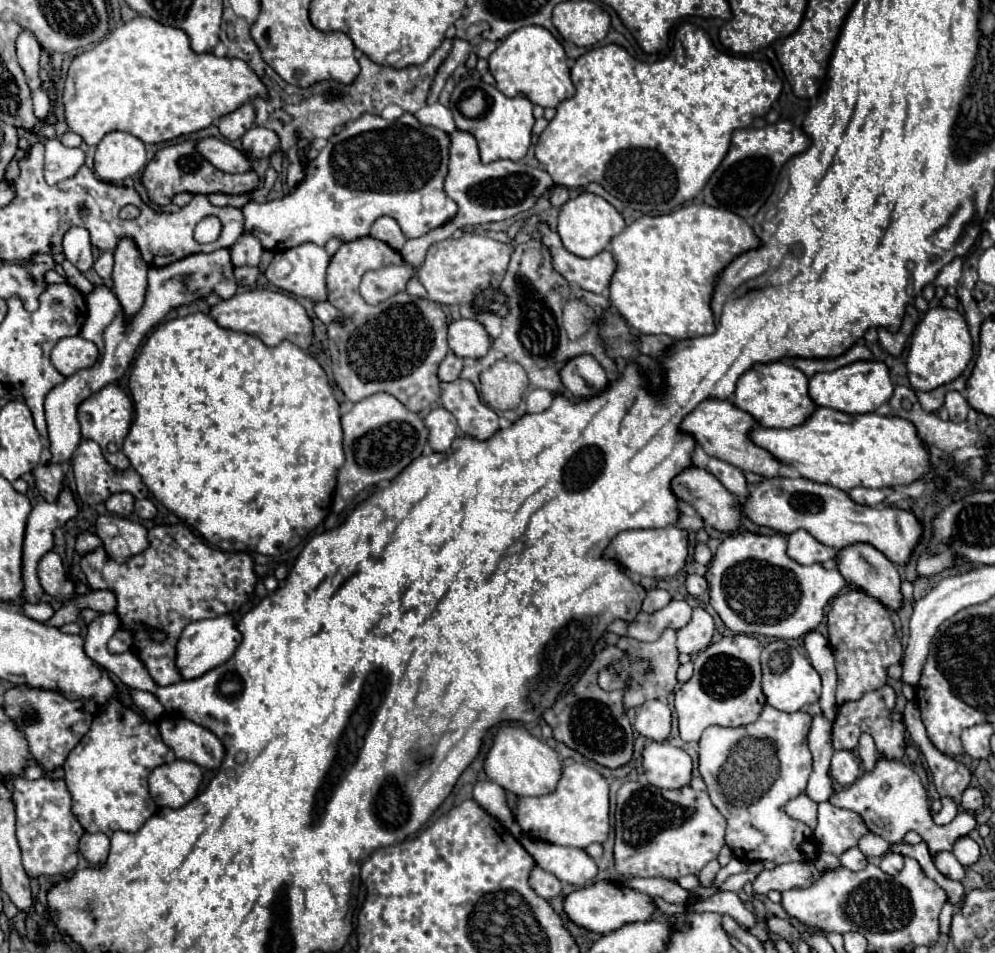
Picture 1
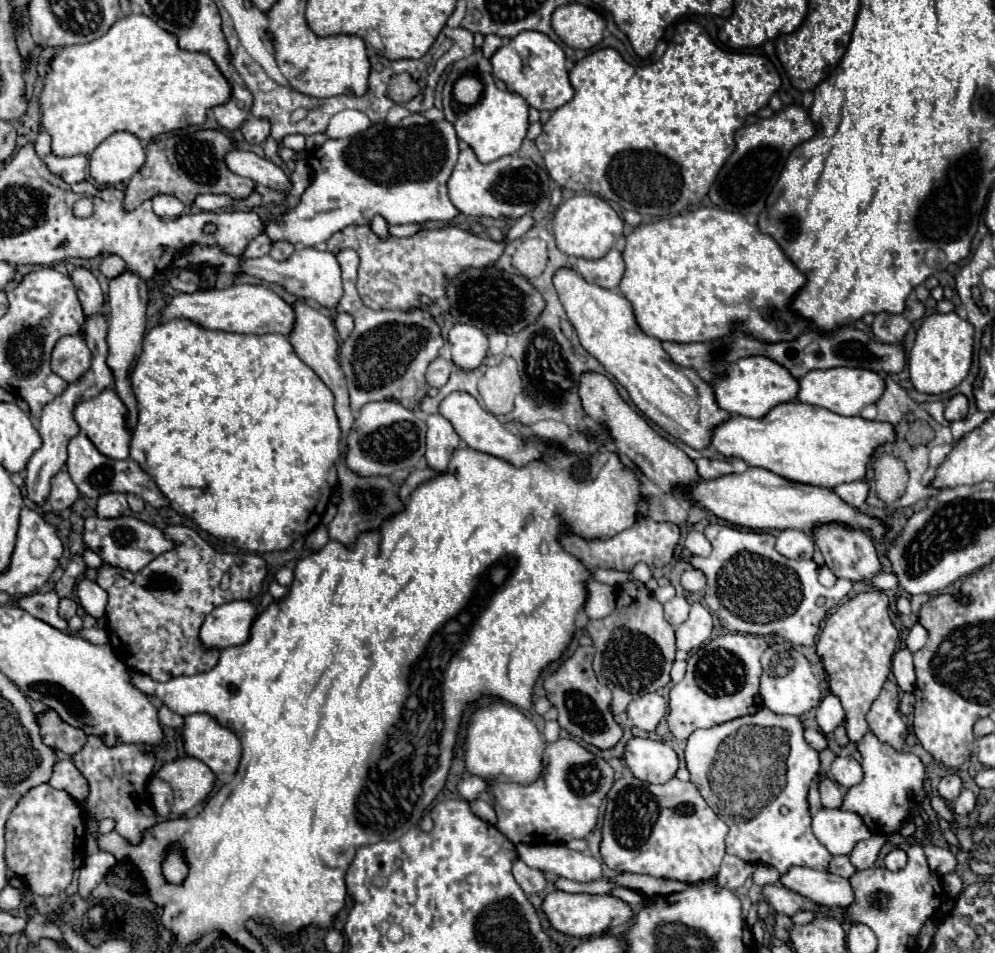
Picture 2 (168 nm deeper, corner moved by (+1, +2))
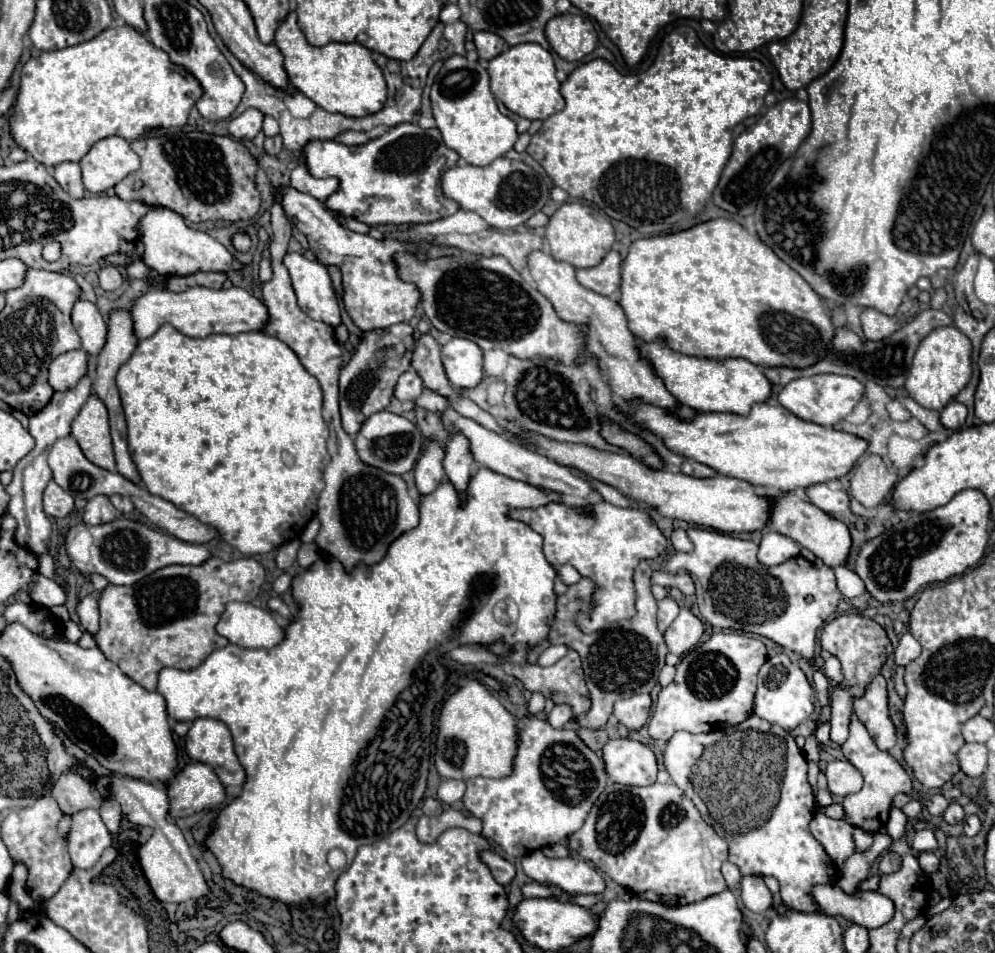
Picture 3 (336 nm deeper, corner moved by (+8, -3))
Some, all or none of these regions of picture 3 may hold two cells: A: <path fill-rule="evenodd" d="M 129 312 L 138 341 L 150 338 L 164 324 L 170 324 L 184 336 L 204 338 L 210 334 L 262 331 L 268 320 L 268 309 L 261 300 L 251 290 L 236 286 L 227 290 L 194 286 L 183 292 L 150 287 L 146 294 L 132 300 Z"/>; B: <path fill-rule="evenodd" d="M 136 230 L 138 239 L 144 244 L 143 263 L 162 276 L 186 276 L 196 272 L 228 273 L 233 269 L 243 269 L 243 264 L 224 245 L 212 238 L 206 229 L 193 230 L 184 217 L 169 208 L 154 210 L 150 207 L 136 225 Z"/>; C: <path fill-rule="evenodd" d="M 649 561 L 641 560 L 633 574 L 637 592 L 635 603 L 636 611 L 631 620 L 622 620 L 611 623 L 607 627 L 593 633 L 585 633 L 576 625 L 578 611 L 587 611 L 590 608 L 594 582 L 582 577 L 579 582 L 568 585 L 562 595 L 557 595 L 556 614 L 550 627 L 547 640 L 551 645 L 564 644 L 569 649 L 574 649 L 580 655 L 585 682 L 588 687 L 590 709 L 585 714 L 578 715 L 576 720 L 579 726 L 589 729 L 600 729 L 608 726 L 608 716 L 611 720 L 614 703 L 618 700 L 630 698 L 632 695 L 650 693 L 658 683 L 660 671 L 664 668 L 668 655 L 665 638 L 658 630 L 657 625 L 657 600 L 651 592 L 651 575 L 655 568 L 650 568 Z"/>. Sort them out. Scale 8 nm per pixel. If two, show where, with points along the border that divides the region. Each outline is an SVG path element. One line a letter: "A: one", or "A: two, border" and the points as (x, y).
A: one
B: one
C: one

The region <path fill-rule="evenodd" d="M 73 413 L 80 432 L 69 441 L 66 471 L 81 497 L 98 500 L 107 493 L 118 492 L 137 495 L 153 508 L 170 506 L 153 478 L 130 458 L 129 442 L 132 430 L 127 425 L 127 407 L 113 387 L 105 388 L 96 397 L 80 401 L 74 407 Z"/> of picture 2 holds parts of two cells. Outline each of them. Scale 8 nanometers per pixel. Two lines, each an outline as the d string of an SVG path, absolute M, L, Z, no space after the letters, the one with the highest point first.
M113 387L105 388L96 397L80 401L74 407L73 413L80 432L89 437L91 443L97 447L102 455L115 460L130 458L129 442L131 441L132 430L127 425L127 407Z
M79 432L76 437L73 437L69 441L67 451L66 471L69 472L70 479L77 486L81 497L98 500L107 493L118 492L137 495L153 508L170 506L168 500L161 494L160 488L157 488L157 484L153 482L153 478L142 471L137 462L131 458L115 460L102 455L85 433Z

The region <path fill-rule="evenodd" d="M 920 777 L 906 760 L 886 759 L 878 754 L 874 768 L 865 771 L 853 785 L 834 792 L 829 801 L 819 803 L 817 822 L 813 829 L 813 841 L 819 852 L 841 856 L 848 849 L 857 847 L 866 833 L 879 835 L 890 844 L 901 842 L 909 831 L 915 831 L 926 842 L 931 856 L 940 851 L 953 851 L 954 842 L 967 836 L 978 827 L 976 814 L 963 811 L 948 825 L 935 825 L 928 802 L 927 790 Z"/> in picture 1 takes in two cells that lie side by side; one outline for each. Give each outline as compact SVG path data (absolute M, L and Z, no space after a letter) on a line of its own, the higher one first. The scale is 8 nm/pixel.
M878 754L874 768L865 771L853 785L843 787L840 792L834 792L829 803L839 809L846 809L858 813L864 820L866 828L874 835L879 835L890 844L901 842L909 831L915 831L921 840L926 842L931 856L940 851L953 851L954 842L960 837L967 836L978 827L976 814L963 811L948 825L935 825L933 812L928 802L927 790L920 782L920 777L906 760L886 759Z
M829 801L818 804L813 841L819 852L841 856L848 849L857 847L866 833L869 829L858 813L834 807Z

